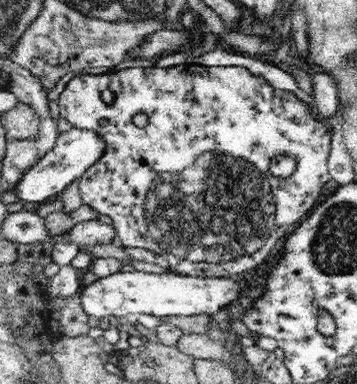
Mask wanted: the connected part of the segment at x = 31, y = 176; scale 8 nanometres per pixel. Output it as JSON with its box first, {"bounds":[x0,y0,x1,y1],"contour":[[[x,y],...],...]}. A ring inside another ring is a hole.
{"bounds":[16,127,109,203],"contour":[[[72,127],[66,132],[59,133],[56,146],[26,172],[22,182],[16,185],[18,196],[24,202],[44,203],[61,195],[70,184],[78,182],[96,162],[108,154],[109,142],[102,131],[90,128]]]}

